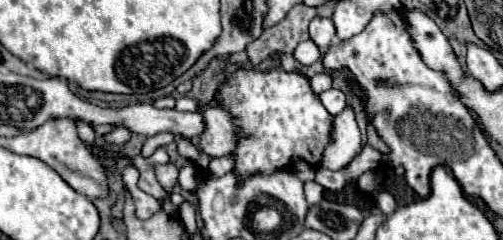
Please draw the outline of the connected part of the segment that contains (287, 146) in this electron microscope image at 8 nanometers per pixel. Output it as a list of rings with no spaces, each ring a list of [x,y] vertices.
[[[238,69],[228,83],[216,91],[216,99],[220,99],[224,109],[232,111],[236,123],[244,127],[246,133],[232,153],[236,159],[234,171],[240,175],[272,173],[288,167],[294,157],[302,157],[316,167],[324,147],[330,143],[332,115],[312,91],[310,81],[302,75],[286,73],[282,69],[268,73]]]

